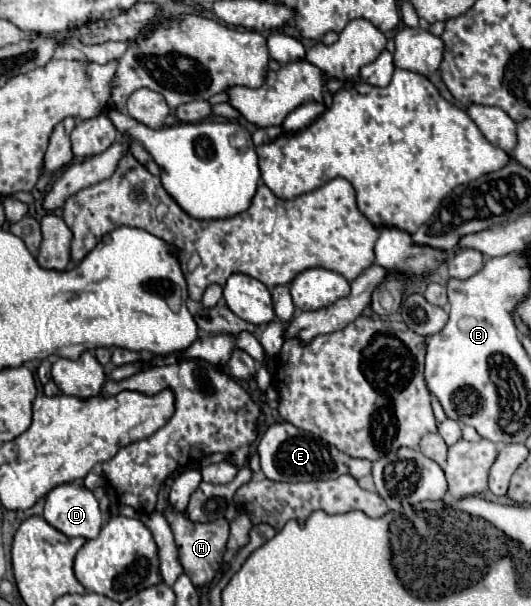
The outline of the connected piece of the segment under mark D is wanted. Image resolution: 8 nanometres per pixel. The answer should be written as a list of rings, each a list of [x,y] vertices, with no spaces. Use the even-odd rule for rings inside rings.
[[[59,484],[47,494],[43,518],[65,536],[97,538],[103,526],[99,502],[83,484]]]

